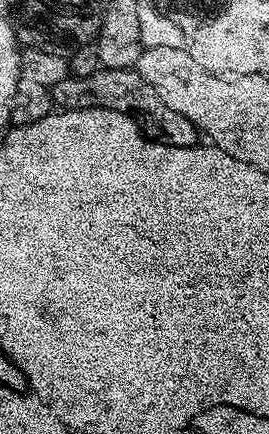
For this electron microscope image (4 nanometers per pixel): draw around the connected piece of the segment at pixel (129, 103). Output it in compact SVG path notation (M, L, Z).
M98 68L88 76L67 75L57 86L50 88L51 103L59 110L81 110L82 108L104 108L131 117L146 135L158 138L169 146L193 148L200 143L201 133L185 114L177 114L141 78L135 68Z

